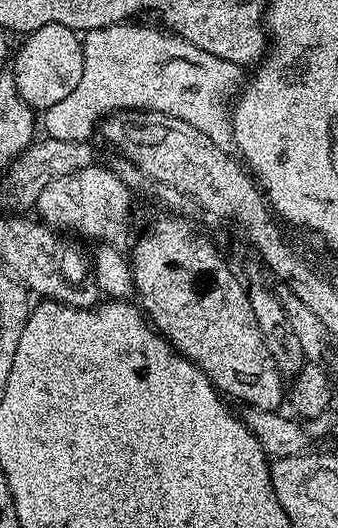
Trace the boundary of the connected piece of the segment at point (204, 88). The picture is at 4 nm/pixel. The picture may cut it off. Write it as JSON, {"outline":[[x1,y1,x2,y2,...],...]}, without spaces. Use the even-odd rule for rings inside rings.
{"outline":[[115,24,105,26,99,30,87,30,84,37,81,39,82,56,84,58,84,68,80,80,76,84,76,88,72,88,72,92,68,92,68,96,64,96,64,100,60,100,60,104,52,104,52,108,48,108,41,115,40,126,46,129,45,133,49,137,56,140,72,140,73,142,85,142,93,139,93,134,96,134,96,127,102,122,106,115,117,112,117,110,151,110,156,113,171,114,174,117,179,117,187,124,192,124,195,128,200,128,204,135,210,136,212,142,217,147,229,151,234,144,234,133,232,132,232,124,230,123,230,112,232,109,232,99,239,93,240,87,244,82,243,67,220,60,216,56,212,56,212,52,204,52,204,48,196,48,196,44,192,44,188,40,179,38,173,32,163,32,161,29,153,30,150,26,134,26,138,24]]}

